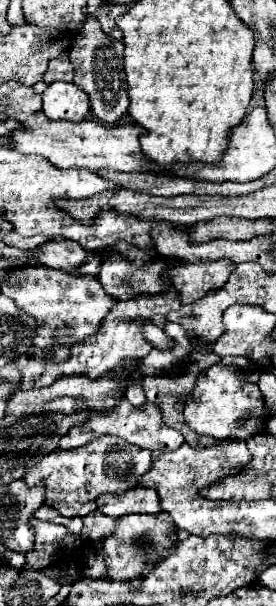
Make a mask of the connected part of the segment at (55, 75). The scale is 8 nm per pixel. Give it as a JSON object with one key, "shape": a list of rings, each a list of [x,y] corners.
{"shape":[[[68,58],[52,60],[52,64],[48,66],[48,72],[44,74],[46,84],[50,84],[54,80],[72,80],[72,78],[74,78],[74,68],[72,68]]]}

